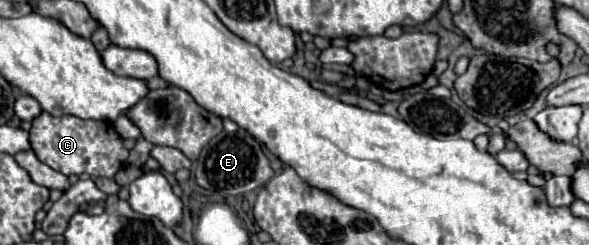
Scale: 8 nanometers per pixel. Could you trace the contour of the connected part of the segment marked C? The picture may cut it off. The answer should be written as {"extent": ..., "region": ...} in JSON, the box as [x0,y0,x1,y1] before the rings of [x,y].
{"extent":[30,112,128,178],"region":[[[42,112],[36,120],[32,120],[30,144],[34,154],[48,164],[50,168],[66,174],[66,176],[106,176],[114,178],[118,170],[122,170],[128,162],[128,150],[124,148],[122,136],[116,132],[114,124],[102,120],[82,120],[78,116],[52,116]]]}

